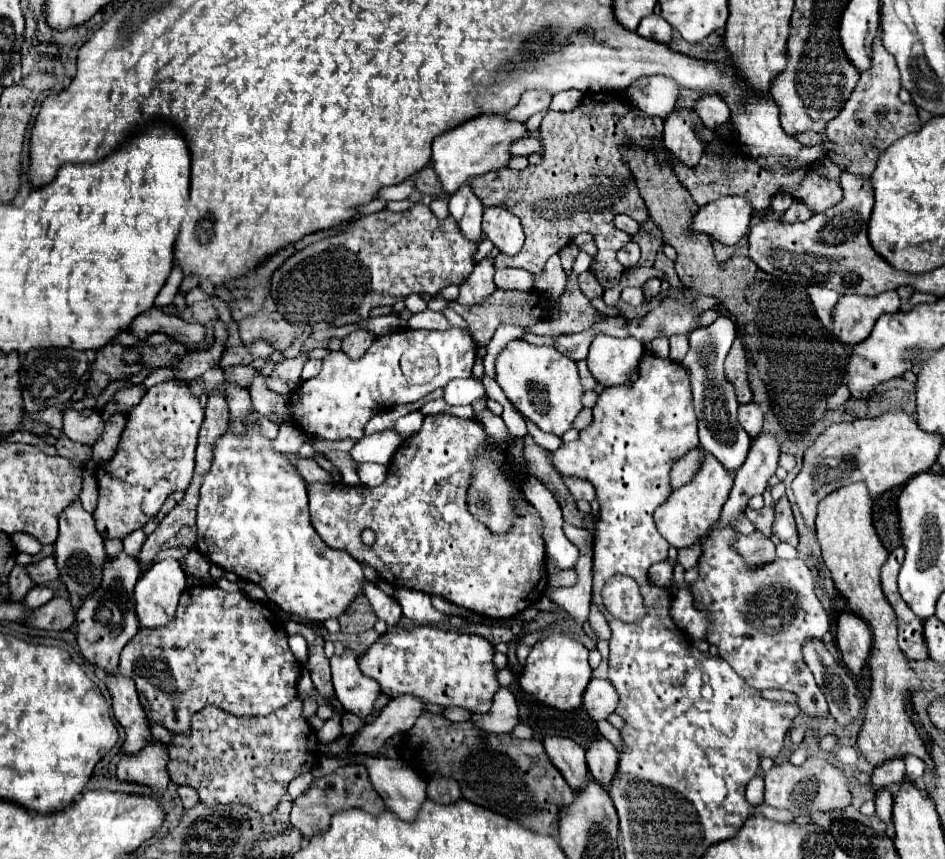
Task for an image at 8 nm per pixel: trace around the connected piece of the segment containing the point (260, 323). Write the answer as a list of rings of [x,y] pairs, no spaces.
[[[261,309],[255,315],[243,317],[239,323],[239,335],[245,345],[257,341],[257,339],[273,339],[275,349],[287,349],[297,337],[299,337],[299,327],[287,323],[283,315],[271,309]]]

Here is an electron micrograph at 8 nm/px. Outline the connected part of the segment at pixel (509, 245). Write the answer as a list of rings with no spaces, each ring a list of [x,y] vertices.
[[[487,207],[483,213],[483,233],[487,239],[495,243],[495,247],[507,255],[515,255],[521,251],[525,235],[519,223],[519,217],[515,217],[511,211],[503,207]]]

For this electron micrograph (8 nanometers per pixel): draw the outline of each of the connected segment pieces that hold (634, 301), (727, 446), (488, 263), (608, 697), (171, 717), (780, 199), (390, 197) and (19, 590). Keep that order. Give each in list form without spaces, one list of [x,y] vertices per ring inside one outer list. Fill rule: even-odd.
[[[627,287],[627,289],[623,289],[621,299],[629,305],[639,305],[643,301],[643,291],[639,287]]]
[[[721,315],[715,323],[707,327],[699,327],[691,331],[689,335],[689,353],[683,359],[683,367],[687,369],[691,377],[691,389],[693,389],[693,407],[699,421],[699,441],[701,447],[709,453],[713,453],[727,471],[735,473],[747,459],[751,437],[747,431],[743,431],[739,419],[737,419],[737,399],[735,399],[735,387],[731,387],[727,375],[725,375],[725,357],[733,345],[733,339],[737,337],[737,325],[731,317]]]
[[[491,257],[481,259],[473,273],[467,277],[467,281],[459,287],[461,293],[457,297],[457,301],[461,305],[475,305],[481,303],[485,297],[489,297],[497,287],[493,283],[493,273],[495,273],[495,265]]]
[[[591,679],[583,695],[583,707],[595,719],[607,719],[607,715],[613,713],[617,707],[617,691],[611,681]]]
[[[193,585],[183,591],[175,619],[167,627],[141,627],[131,643],[127,643],[121,651],[119,673],[135,681],[149,721],[163,725],[171,733],[189,733],[191,715],[205,705],[217,705],[231,715],[269,715],[285,707],[297,697],[301,665],[287,645],[284,623],[273,619],[265,605],[245,597],[241,591],[225,593],[217,585]]]
[[[778,193],[775,195],[775,199],[771,201],[771,207],[775,209],[775,211],[779,211],[779,213],[783,213],[783,211],[787,211],[789,209],[789,205],[793,203],[793,197],[788,193]]]
[[[403,181],[403,183],[393,185],[393,187],[383,187],[377,193],[377,199],[383,199],[383,201],[401,201],[401,199],[409,197],[411,189],[413,189],[413,181]]]
[[[15,565],[9,575],[9,587],[11,587],[11,601],[21,601],[33,587],[33,579],[27,573],[27,565]]]

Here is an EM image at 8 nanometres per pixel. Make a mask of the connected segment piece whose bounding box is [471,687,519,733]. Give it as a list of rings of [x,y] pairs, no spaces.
[[[501,687],[493,697],[491,711],[483,715],[473,715],[471,721],[485,733],[491,733],[491,731],[493,733],[511,733],[513,727],[519,723],[517,701],[509,689]]]

